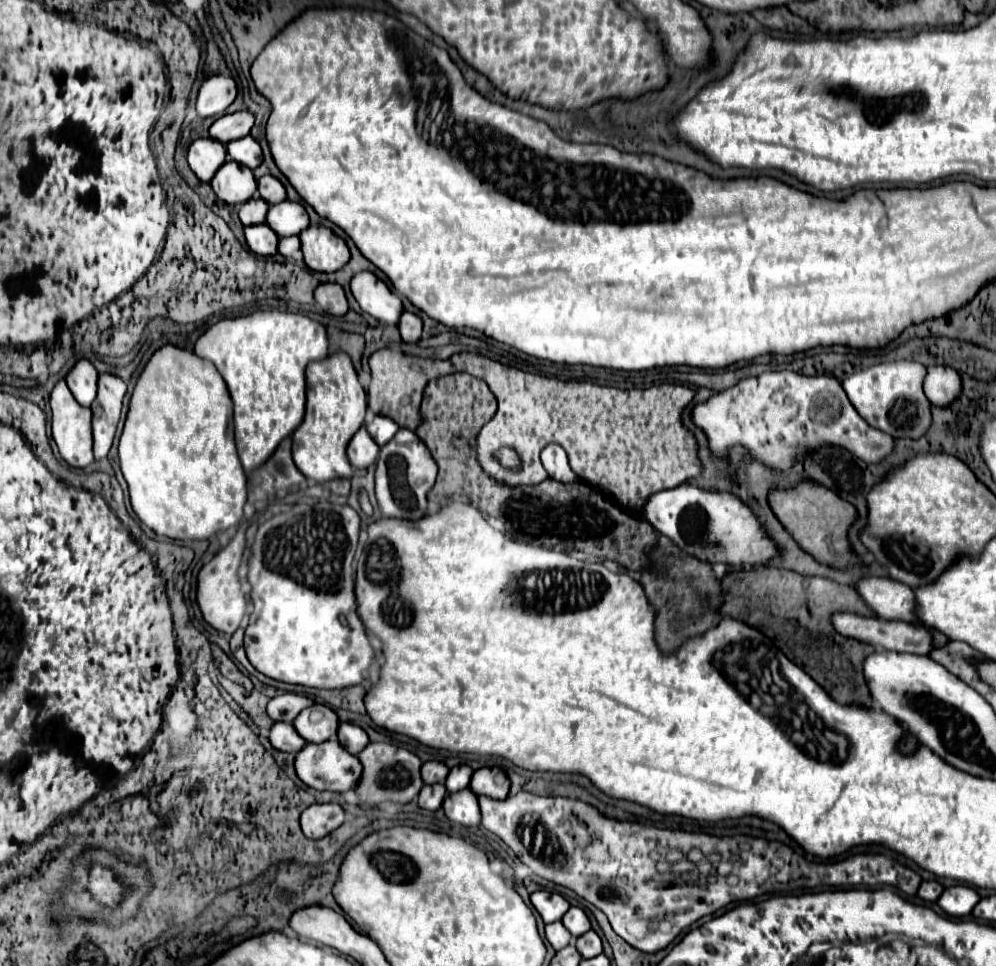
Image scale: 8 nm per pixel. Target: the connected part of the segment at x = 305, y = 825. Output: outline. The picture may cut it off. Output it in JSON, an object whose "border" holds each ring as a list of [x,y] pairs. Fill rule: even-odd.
{"border":[[[313,804],[301,814],[301,830],[309,840],[319,840],[343,824],[339,804]]]}

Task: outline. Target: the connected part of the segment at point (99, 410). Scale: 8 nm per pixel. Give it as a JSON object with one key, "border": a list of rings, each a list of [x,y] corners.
{"border":[[[113,374],[99,376],[99,392],[95,402],[91,404],[95,460],[107,458],[107,452],[111,450],[125,392],[127,392],[127,386],[119,376],[113,376]]]}

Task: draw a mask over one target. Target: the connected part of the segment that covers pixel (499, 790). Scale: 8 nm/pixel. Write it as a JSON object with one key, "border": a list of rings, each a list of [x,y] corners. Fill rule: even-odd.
{"border":[[[499,766],[479,768],[469,786],[477,796],[489,796],[493,800],[505,800],[509,794],[509,778]]]}

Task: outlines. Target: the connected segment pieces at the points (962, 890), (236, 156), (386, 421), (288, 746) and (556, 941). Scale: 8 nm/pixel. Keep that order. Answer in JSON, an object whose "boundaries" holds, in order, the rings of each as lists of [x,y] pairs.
{"boundaries":[[[[961,884],[945,888],[945,892],[937,900],[941,910],[949,916],[955,916],[955,918],[969,916],[977,902],[979,902],[979,894],[973,888],[961,886]]],[[[245,136],[245,138],[239,138],[235,142],[229,142],[227,144],[227,154],[229,154],[231,160],[235,160],[243,166],[249,166],[251,170],[257,168],[263,160],[261,146],[257,144],[257,140],[253,136]]],[[[375,416],[375,420],[369,422],[365,428],[371,434],[371,438],[377,442],[379,448],[385,446],[395,436],[395,432],[399,430],[399,426],[387,416]]],[[[273,722],[271,730],[269,730],[269,742],[273,748],[281,750],[281,752],[291,752],[295,754],[295,750],[299,750],[299,746],[305,746],[307,742],[303,742],[303,738],[299,738],[293,730],[291,724],[285,722]]],[[[561,922],[547,924],[547,926],[545,926],[545,936],[547,936],[549,944],[551,944],[555,950],[561,950],[563,946],[567,946],[567,944],[571,942],[571,934],[567,932],[567,928],[565,928]]]]}

